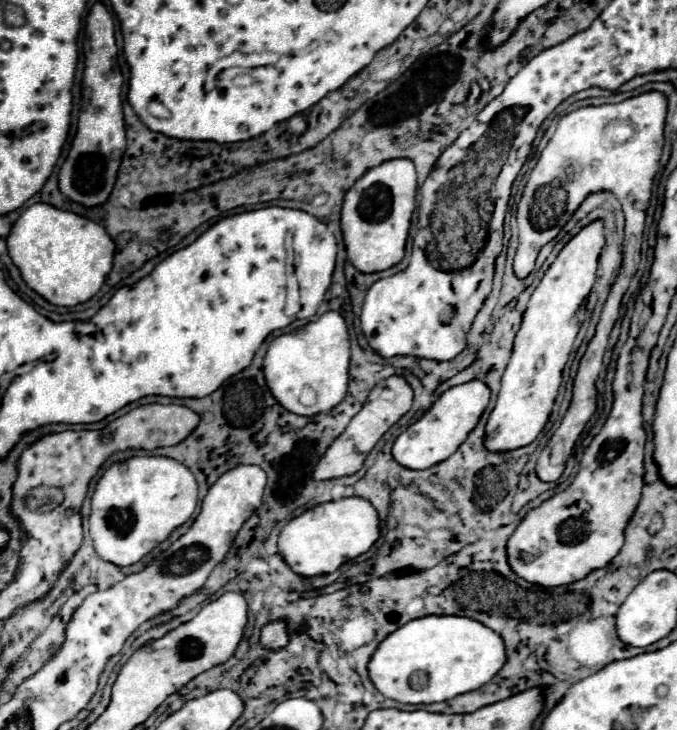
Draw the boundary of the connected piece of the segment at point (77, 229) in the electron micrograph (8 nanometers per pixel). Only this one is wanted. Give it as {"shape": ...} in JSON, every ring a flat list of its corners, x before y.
{"shape":[[43,202,21,212,7,236,7,248,27,286,55,306,75,306,95,296,111,272,115,252,103,226]]}

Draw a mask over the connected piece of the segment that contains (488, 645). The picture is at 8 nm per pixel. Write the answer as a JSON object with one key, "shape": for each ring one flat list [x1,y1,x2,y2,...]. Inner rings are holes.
{"shape":[[423,616,391,632,369,660,375,688,401,704,451,700,487,684,505,664,505,644,497,632,463,616]]}

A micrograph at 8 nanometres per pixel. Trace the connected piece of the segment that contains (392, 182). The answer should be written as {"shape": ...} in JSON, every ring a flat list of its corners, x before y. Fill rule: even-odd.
{"shape":[[387,160,367,170,345,194,341,210,341,232,349,262,363,274,373,274,399,264,415,210,417,174,411,160]]}

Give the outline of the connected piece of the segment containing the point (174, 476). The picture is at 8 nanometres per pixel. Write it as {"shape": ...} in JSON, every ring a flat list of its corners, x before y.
{"shape":[[133,456,111,464,91,496,89,534,97,554,117,566,129,566,161,544,197,506,197,482,187,466,163,456]]}

